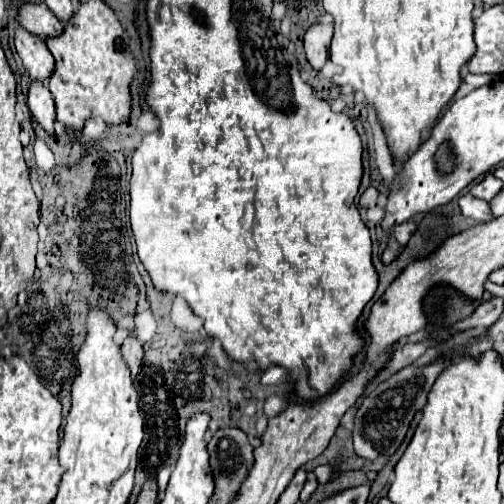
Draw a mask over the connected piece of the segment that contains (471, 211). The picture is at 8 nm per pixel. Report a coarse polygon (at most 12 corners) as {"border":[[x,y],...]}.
{"border":[[469,193],[459,199],[461,213],[475,221],[493,219],[489,203]]}

